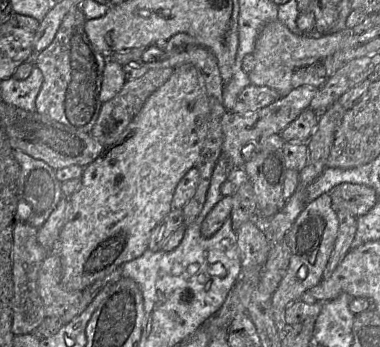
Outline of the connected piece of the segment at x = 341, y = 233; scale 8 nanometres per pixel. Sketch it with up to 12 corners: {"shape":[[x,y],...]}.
{"shape":[[337,209],[338,232],[323,271],[331,276],[351,249],[357,217]]}

